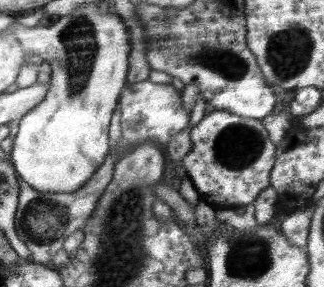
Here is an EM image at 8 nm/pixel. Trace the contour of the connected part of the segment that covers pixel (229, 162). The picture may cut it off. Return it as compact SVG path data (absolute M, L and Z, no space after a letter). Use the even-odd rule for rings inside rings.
M228 110L206 113L202 120L190 129L191 149L182 159L186 174L198 190L199 198L217 212L218 207L228 205L247 206L261 192L272 185L270 169L274 165L274 143L270 141L261 119L250 119Z

